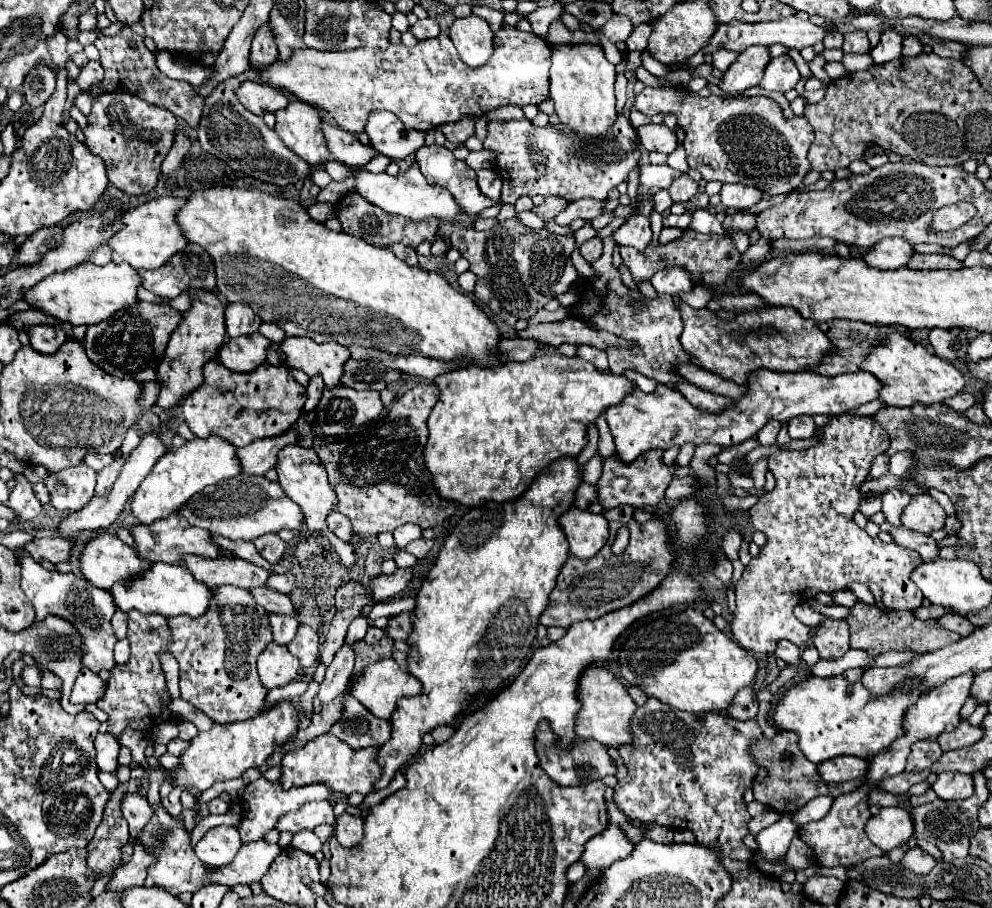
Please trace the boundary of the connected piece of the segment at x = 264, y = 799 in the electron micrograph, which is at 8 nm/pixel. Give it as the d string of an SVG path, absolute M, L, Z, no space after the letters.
M258 779L250 785L246 785L244 789L244 795L240 799L240 805L242 805L242 823L238 825L238 831L242 835L242 841L244 843L250 843L250 841L258 841L262 839L270 829L274 829L278 817L282 817L282 813L290 813L290 811L296 811L300 809L304 803L308 801L344 801L346 795L344 793L338 793L326 785L306 785L306 787L298 787L298 789L288 789L284 791L282 785L278 781L270 783L266 779Z

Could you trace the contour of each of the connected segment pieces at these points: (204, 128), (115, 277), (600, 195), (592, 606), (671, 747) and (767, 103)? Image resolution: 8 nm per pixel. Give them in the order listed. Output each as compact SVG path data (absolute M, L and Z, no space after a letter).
M232 77L232 79L224 81L222 85L218 85L206 97L204 113L202 113L202 119L198 125L198 141L200 141L202 149L216 155L218 159L222 159L234 171L240 171L248 177L254 177L254 179L260 179L266 183L286 187L286 185L298 183L298 179L304 181L310 175L310 165L306 161L302 161L296 153L292 153L282 143L278 133L274 129L266 127L262 117L252 115L248 109L244 109L240 105L240 101L236 97L238 85L240 85L240 81L236 77Z
M82 263L78 267L52 273L50 277L38 281L30 289L22 289L22 297L32 309L42 311L62 323L70 325L96 325L120 309L136 305L136 289L140 287L140 275L126 263L108 263L104 267Z
M618 115L610 133L600 139L584 139L578 133L570 133L570 129L556 129L552 125L536 127L528 119L502 121L498 131L498 121L490 121L484 149L496 155L496 169L504 179L502 203L514 205L522 195L560 195L572 203L582 197L602 201L612 187L626 181L640 159L636 143L636 129L626 117Z
M634 519L628 521L630 543L622 555L614 555L610 551L614 543L614 535L608 537L606 547L592 559L574 559L572 555L562 565L562 573L558 575L558 583L552 595L550 605L540 617L540 623L550 627L570 627L576 621L598 619L610 611L628 607L638 599L652 593L664 577L672 569L672 553L670 553L670 531L662 519L650 519L640 525Z
M650 697L642 707L636 709L630 729L632 743L618 747L618 753L628 769L628 775L614 787L614 803L618 809L628 819L638 819L642 823L658 823L670 829L690 829L700 845L718 845L720 857L750 861L752 851L742 843L742 837L748 833L746 823L752 817L746 811L742 793L752 787L758 771L748 753L752 739L762 737L762 729L758 727L756 719L738 721L724 713L706 713L706 717L694 717L692 713L670 709L670 705L662 705Z
M654 87L644 89L634 107L652 115L676 115L678 125L684 129L684 149L688 165L702 173L706 181L744 183L774 197L794 191L802 185L804 175L810 171L806 153L814 141L814 129L806 117L784 119L782 109L770 97L700 97L680 87Z

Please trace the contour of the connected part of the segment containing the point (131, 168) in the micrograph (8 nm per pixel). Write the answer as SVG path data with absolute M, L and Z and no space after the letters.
M112 91L112 93L100 93L94 99L92 111L86 117L86 147L90 153L100 155L108 179L112 185L116 185L122 193L138 197L138 195L148 195L158 183L160 175L160 163L164 161L168 149L172 147L174 141L174 131L176 127L176 117L162 109L148 105L142 101L138 95L130 95L124 91Z

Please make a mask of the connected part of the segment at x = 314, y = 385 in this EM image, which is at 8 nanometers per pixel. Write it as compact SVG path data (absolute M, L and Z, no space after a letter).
M312 377L310 379L310 385L308 385L308 399L306 399L306 405L304 405L304 411L312 413L314 409L318 409L318 401L322 399L322 391L324 391L324 381L322 377Z

